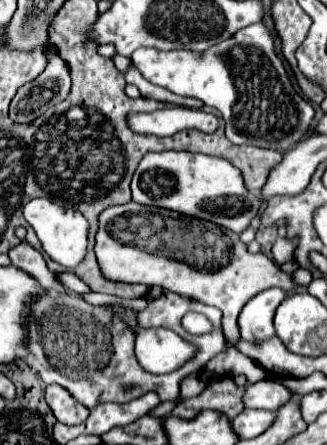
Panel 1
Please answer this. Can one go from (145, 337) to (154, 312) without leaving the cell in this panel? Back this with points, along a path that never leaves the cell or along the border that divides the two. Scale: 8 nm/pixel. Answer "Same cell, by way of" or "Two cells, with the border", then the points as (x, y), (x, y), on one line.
Two cells, with the border (187, 340), (184, 340), (179, 334), (176, 334), (176, 332), (169, 328), (142, 328), (139, 325), (139, 320), (137, 319), (139, 311)

